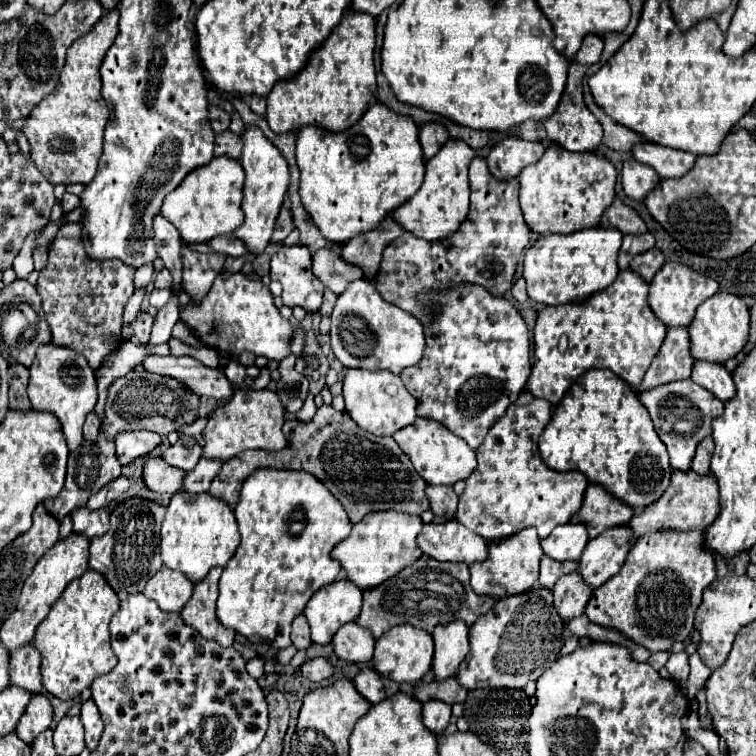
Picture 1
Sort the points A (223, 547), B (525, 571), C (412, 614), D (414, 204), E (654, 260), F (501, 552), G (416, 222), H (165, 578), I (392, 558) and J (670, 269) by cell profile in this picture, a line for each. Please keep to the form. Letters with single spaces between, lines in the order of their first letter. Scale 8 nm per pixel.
A
B F
C
D G
E
H
I
J

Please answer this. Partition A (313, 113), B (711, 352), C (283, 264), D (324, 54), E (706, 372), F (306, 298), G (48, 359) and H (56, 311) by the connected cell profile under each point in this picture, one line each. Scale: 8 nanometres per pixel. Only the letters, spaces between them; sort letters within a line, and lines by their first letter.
A D
B
C F
E
G
H

